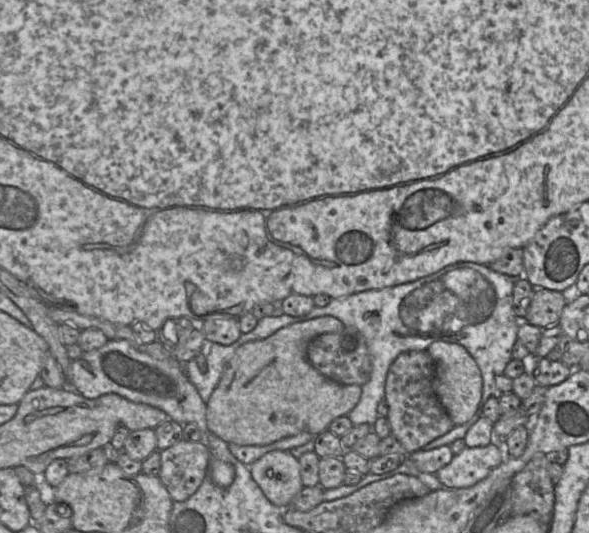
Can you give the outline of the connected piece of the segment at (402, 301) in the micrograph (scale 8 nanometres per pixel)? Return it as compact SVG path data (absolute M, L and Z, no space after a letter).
M473 262L452 264L434 274L425 276L413 282L383 289L371 289L347 297L331 299L327 306L314 307L304 316L292 317L283 314L280 317L269 316L260 319L252 331L242 333L238 340L230 345L207 343L207 371L204 373L200 371L197 362L194 359L182 364L184 365L184 371L188 379L195 386L202 400L207 403L223 374L226 362L239 346L245 342L263 340L274 334L280 328L294 323L308 321L323 316L333 316L340 320L345 326L354 327L362 334L370 355L372 366L370 379L365 385L361 386L362 393L360 400L355 408L347 415L353 426L360 424L374 425L378 418L377 406L385 399L385 384L388 370L395 359L401 353L406 351L426 350L430 344L436 341L462 345L473 357L480 369L483 379L483 391L478 409L473 416L473 418L478 416L475 420L476 423L481 417L484 417L483 407L493 394L496 379L503 375L507 364L512 360L512 348L517 341L518 328L521 322L517 319L513 311L513 289L515 281L515 278L496 272L488 265L481 265Z

